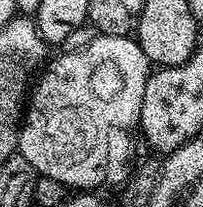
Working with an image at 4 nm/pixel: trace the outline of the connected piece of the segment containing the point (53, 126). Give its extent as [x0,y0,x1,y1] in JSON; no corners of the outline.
[17,34,151,191]

